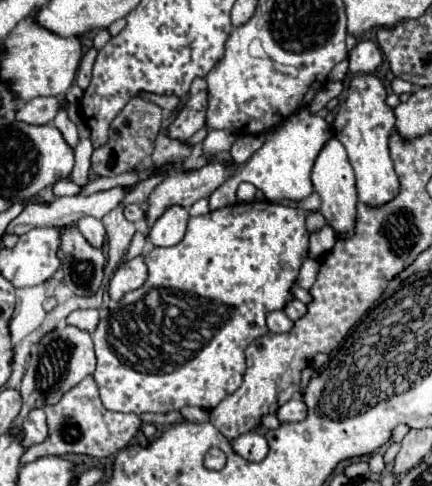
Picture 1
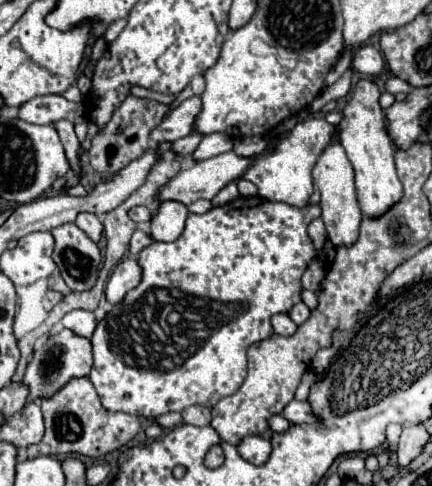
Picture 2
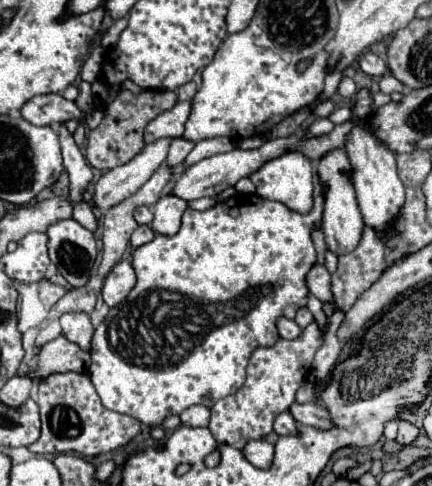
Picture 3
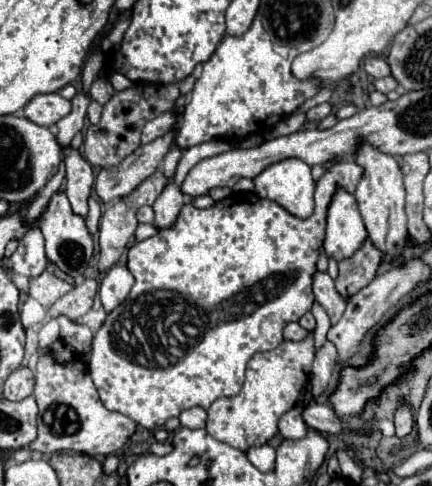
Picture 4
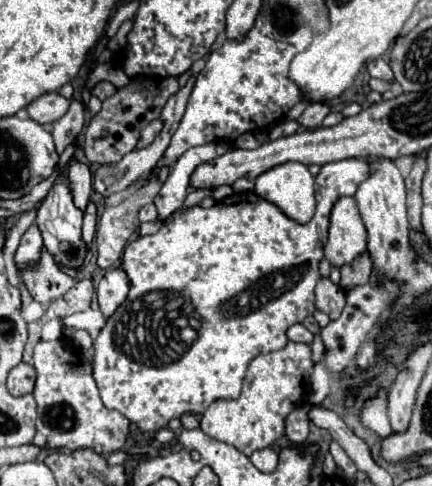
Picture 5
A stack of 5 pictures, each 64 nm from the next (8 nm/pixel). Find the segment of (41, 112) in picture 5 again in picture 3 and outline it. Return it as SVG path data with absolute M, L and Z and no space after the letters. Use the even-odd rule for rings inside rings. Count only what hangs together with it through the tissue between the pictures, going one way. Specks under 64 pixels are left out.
M60 94L34 96L22 106L20 112L22 118L34 126L50 126L68 120L86 120L86 112L82 112L76 102L70 102Z

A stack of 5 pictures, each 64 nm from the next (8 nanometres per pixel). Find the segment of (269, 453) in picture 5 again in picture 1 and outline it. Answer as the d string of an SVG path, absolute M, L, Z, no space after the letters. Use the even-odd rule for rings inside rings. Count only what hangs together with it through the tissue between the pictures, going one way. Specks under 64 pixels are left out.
M250 430L246 434L240 434L230 444L232 444L232 448L234 448L236 454L240 454L242 458L246 458L250 462L260 462L268 454L268 442L256 430Z

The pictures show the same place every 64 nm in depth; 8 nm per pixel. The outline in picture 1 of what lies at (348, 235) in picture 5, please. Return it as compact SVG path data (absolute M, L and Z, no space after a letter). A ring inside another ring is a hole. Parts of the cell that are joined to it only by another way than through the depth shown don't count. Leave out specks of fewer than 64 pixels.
M330 138L324 148L320 150L314 168L312 168L312 184L314 190L322 198L320 212L324 214L326 222L338 232L338 234L352 234L354 232L354 218L356 218L356 186L354 186L354 170L348 162L346 148L340 144L338 138Z

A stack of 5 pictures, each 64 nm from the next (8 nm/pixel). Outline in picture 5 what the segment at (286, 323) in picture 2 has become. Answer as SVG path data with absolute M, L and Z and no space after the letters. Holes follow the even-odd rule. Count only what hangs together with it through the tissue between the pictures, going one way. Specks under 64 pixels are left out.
M302 324L290 326L288 332L286 332L286 336L288 336L288 340L292 340L292 342L306 342L306 344L312 342L312 332L308 332Z

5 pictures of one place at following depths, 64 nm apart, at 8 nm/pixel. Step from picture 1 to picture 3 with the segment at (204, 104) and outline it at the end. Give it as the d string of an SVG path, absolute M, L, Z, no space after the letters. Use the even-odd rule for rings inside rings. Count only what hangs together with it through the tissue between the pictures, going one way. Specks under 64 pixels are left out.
M178 102L168 112L160 114L156 120L152 120L144 132L146 142L154 142L160 138L180 138L184 134L186 120L192 112L190 102Z

